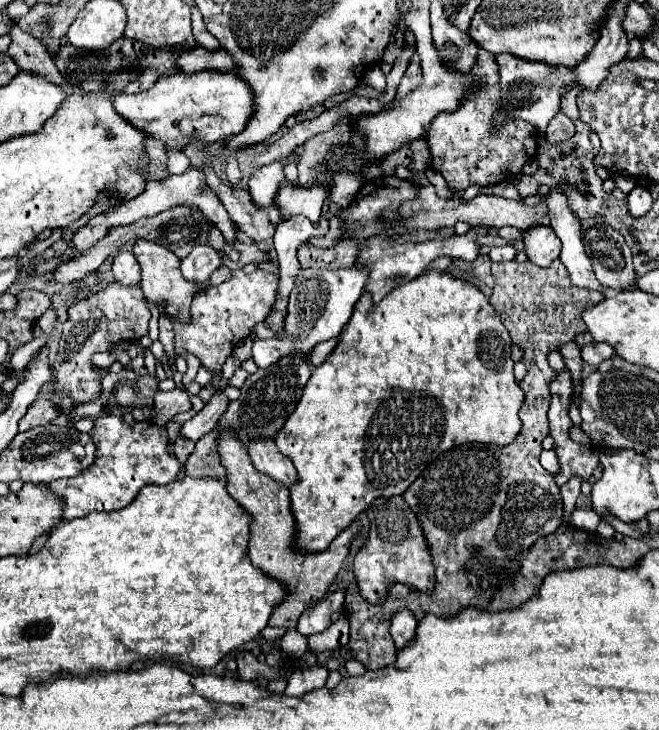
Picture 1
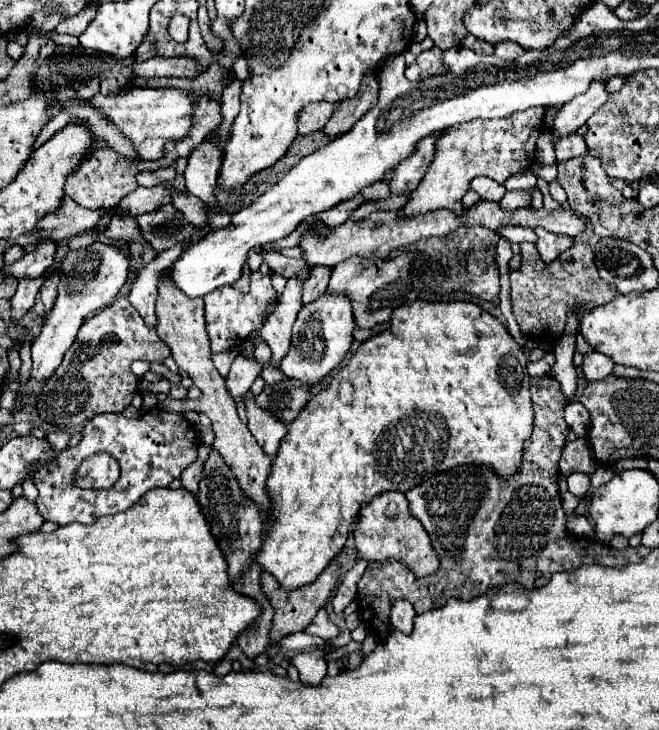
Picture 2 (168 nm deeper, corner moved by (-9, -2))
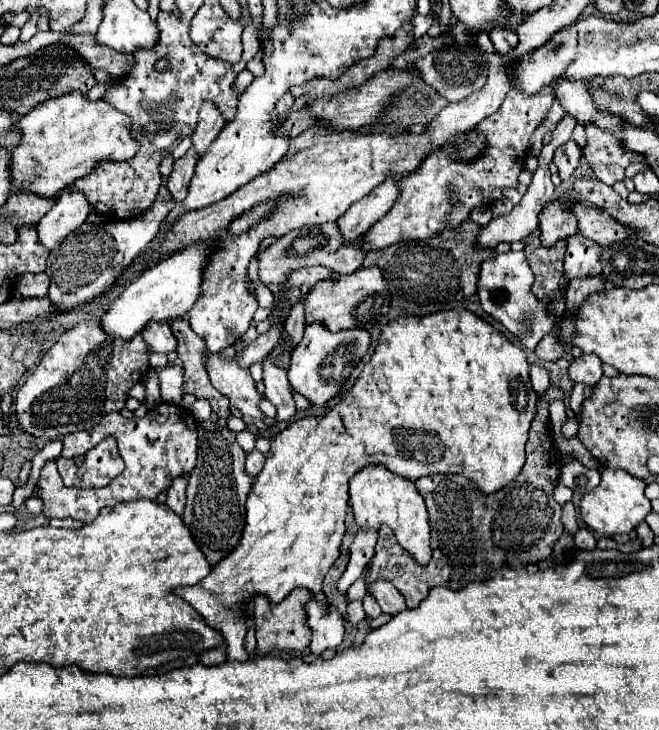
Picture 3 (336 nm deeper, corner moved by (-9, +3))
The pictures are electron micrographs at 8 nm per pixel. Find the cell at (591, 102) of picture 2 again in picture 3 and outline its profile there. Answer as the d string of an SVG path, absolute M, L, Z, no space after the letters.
M566 114L564 120L562 120L562 122L556 126L556 130L552 132L552 136L554 136L552 142L542 148L542 152L540 152L540 156L538 156L538 168L536 168L536 172L534 172L532 184L528 186L528 192L522 196L522 202L520 202L510 214L494 218L488 226L484 226L484 228L480 230L478 240L476 240L476 244L478 244L480 248L496 248L500 242L510 242L510 244L512 244L512 242L516 242L516 240L524 240L528 234L532 234L532 232L538 228L538 214L540 214L540 210L542 210L542 208L552 200L552 196L554 196L554 184L550 182L548 164L552 162L554 150L570 140L574 126L576 126L576 124L574 124L574 118L568 118L568 114Z

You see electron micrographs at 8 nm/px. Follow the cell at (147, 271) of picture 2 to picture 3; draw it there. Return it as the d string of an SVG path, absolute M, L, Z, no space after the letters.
M154 322L154 324L146 326L146 332L142 332L142 338L150 346L150 350L156 350L162 354L176 350L176 338L174 338L168 322L162 322L162 324Z

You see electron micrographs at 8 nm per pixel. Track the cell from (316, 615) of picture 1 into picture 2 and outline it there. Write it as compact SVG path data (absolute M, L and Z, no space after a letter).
M358 559L356 565L346 573L346 577L342 579L342 583L338 585L336 589L336 595L332 599L332 607L334 607L334 613L342 613L354 599L356 599L356 583L360 581L362 573L366 571L368 563L364 559Z

